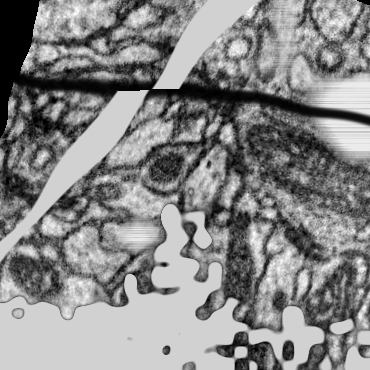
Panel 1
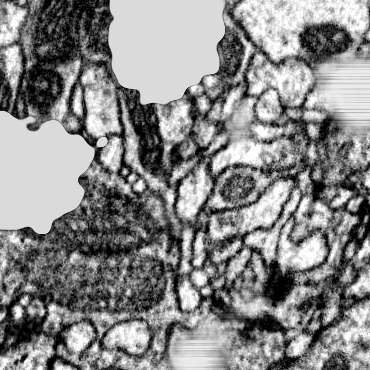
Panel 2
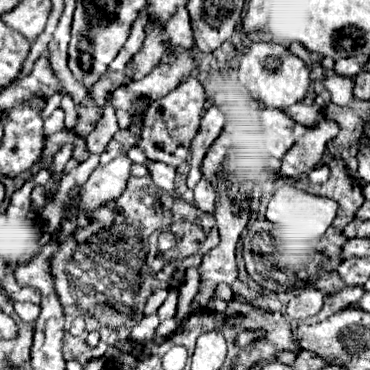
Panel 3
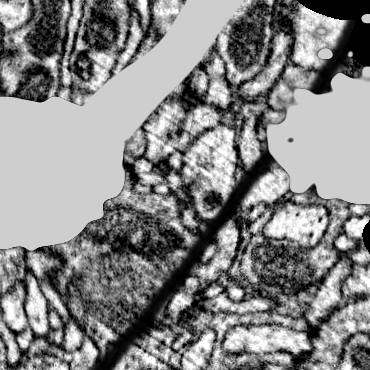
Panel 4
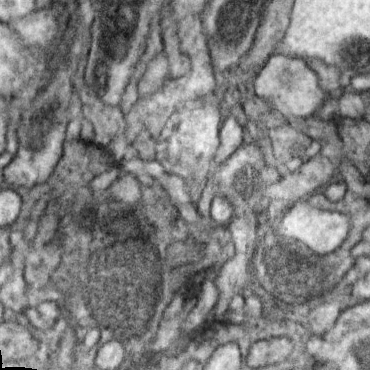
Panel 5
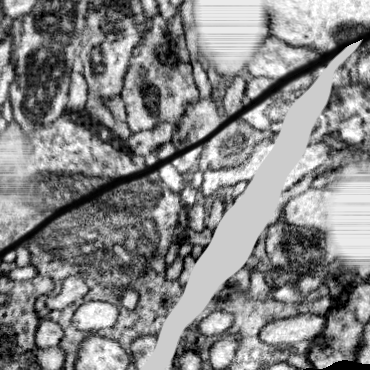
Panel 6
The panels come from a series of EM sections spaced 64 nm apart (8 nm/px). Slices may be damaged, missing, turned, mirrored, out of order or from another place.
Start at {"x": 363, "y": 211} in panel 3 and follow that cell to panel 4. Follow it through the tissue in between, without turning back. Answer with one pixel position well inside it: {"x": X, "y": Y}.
{"x": 358, "y": 227}

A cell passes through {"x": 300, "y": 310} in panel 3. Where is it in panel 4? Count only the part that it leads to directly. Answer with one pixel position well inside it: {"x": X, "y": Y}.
{"x": 330, "y": 293}

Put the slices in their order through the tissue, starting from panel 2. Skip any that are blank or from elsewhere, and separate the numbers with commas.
2, 1, 6, 4, 5, 3

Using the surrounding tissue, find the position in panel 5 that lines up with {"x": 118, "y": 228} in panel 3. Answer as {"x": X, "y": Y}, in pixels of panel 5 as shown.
{"x": 134, "y": 241}

